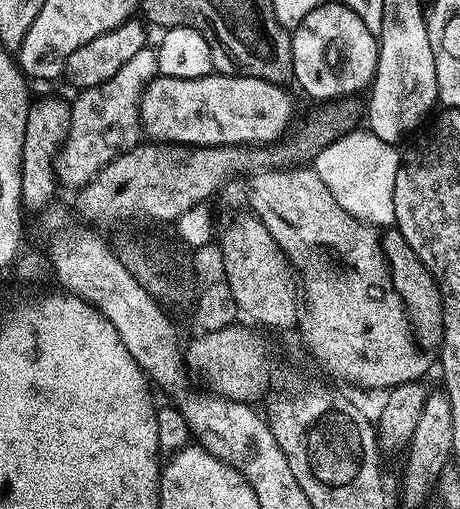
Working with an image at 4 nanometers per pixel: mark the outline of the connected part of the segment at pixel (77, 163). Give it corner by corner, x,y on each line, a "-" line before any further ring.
147,46
133,55
132,59
115,76
104,81
101,87
88,88
77,93
78,101
73,102
71,128
66,142
57,159
57,181
64,189
79,190
93,180
108,162
120,154
137,148
143,139
142,96
153,83
158,71
158,53

